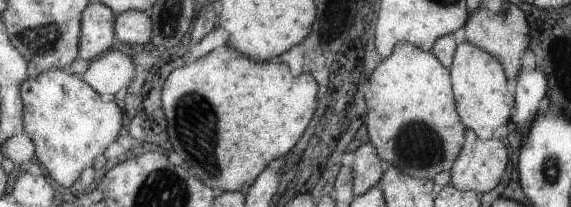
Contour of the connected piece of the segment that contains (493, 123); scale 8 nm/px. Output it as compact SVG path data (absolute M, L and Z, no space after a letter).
M459 39L453 53L453 63L449 67L455 109L461 123L467 129L471 129L481 141L487 141L489 137L493 137L493 129L505 119L509 119L511 107L515 107L511 87L507 85L507 75L503 75L503 65L491 53L485 53L481 47L475 47L473 43L465 43Z

